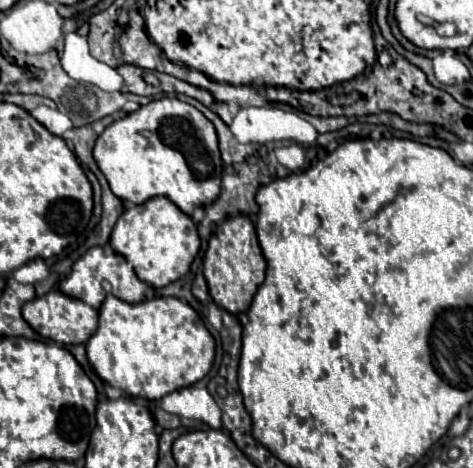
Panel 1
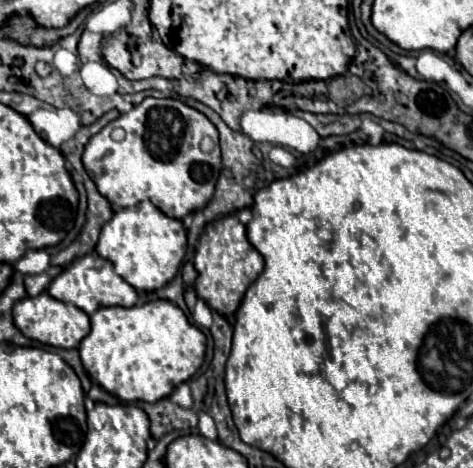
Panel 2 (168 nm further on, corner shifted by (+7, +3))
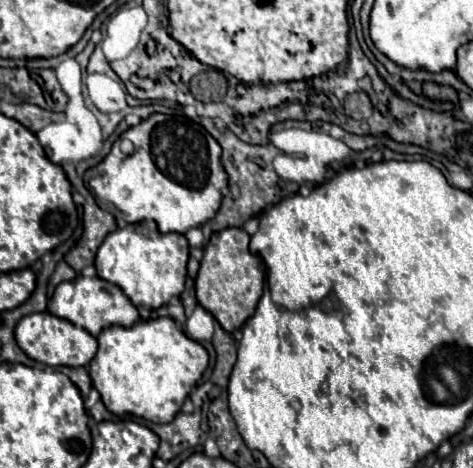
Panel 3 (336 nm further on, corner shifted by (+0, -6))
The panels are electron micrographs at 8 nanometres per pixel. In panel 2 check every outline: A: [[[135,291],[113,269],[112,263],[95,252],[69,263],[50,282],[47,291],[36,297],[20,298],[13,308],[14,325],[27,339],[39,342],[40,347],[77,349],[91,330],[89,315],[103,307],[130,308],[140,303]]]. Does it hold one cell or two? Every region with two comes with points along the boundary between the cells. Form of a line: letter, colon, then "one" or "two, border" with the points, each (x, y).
A: two, border (46, 292), (63, 302), (81, 308), (88, 315)

